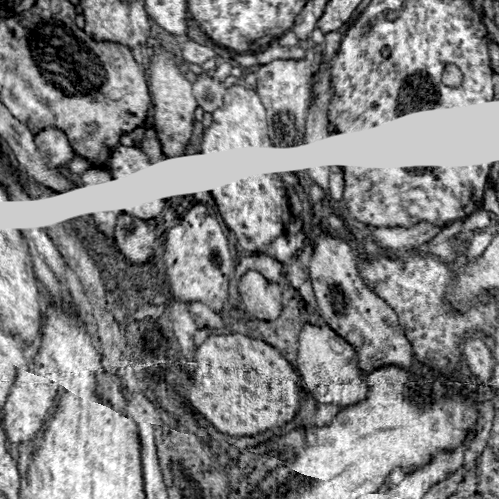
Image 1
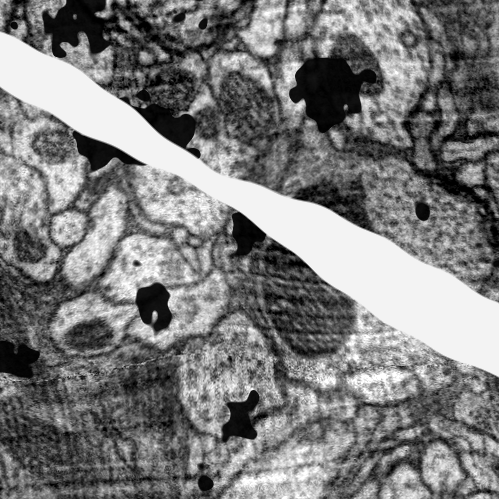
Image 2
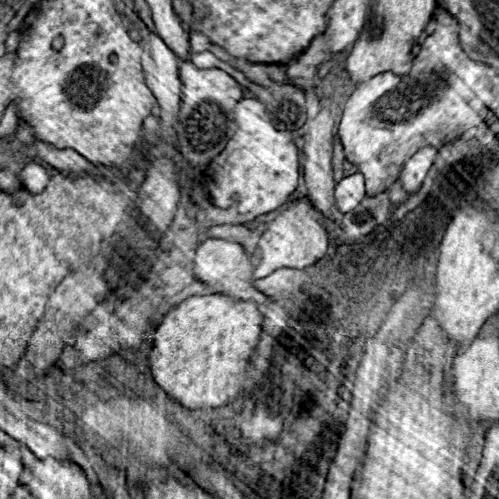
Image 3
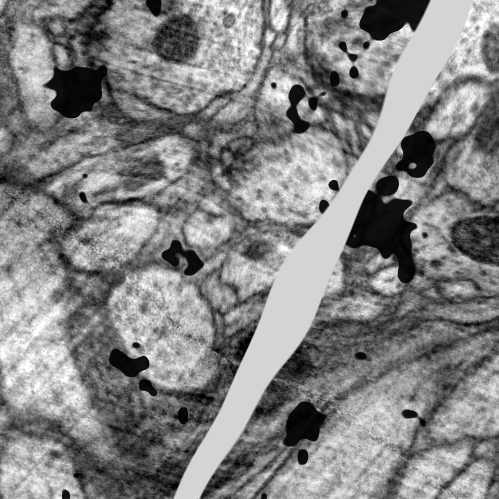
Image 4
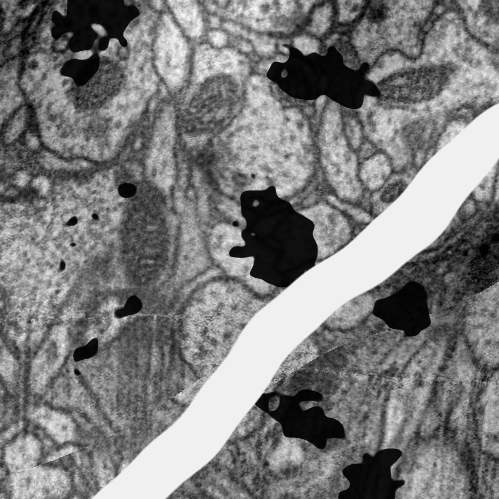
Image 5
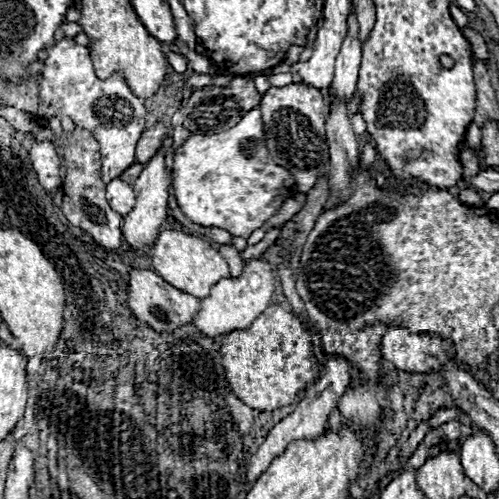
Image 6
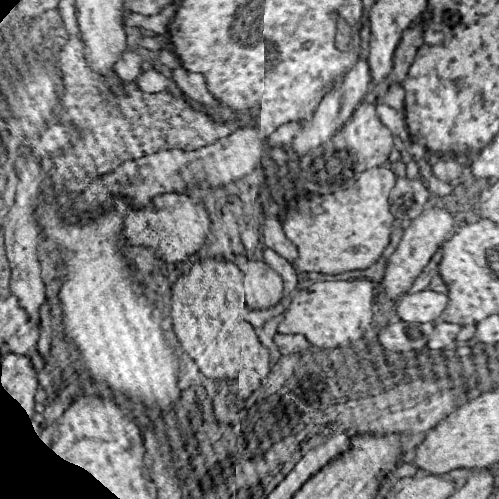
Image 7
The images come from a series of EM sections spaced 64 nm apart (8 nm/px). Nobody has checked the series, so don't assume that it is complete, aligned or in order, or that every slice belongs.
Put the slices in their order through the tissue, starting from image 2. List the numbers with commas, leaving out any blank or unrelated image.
2, 6, 5, 3, 7, 1, 4

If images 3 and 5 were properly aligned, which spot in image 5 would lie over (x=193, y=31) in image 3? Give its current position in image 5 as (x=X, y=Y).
(x=208, y=10)

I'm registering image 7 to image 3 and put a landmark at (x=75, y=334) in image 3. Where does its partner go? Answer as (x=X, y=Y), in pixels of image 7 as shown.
(x=129, y=204)

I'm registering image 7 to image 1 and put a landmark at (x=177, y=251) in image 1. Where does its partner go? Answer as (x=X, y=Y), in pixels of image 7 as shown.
(x=352, y=320)

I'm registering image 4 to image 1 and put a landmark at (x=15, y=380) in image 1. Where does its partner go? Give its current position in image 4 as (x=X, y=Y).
(x=444, y=487)

